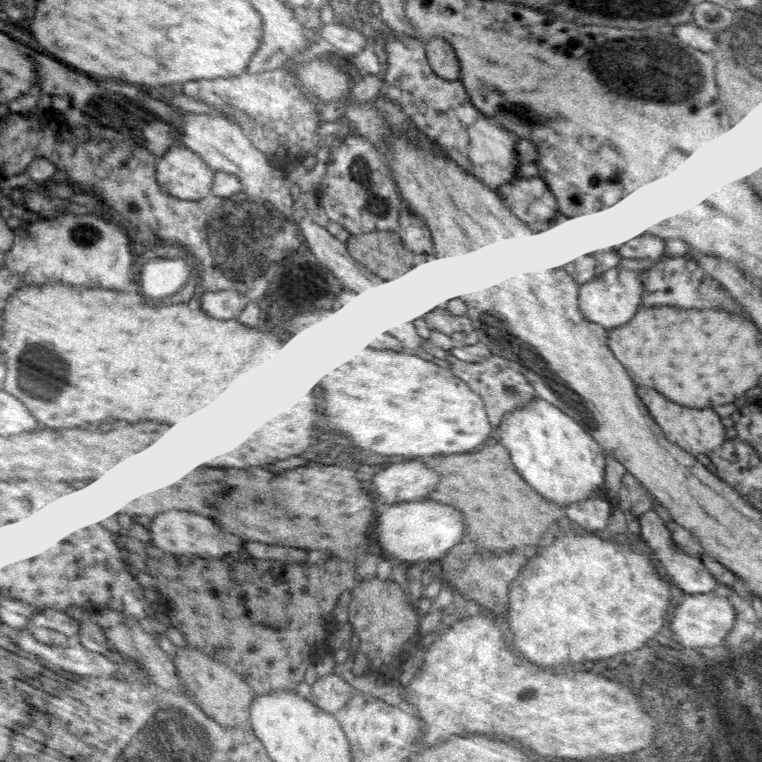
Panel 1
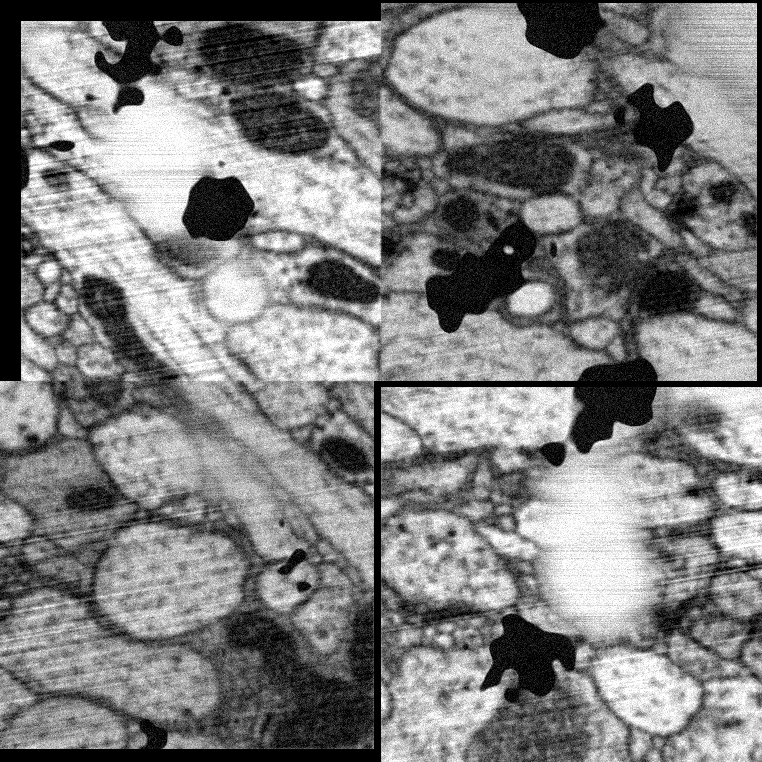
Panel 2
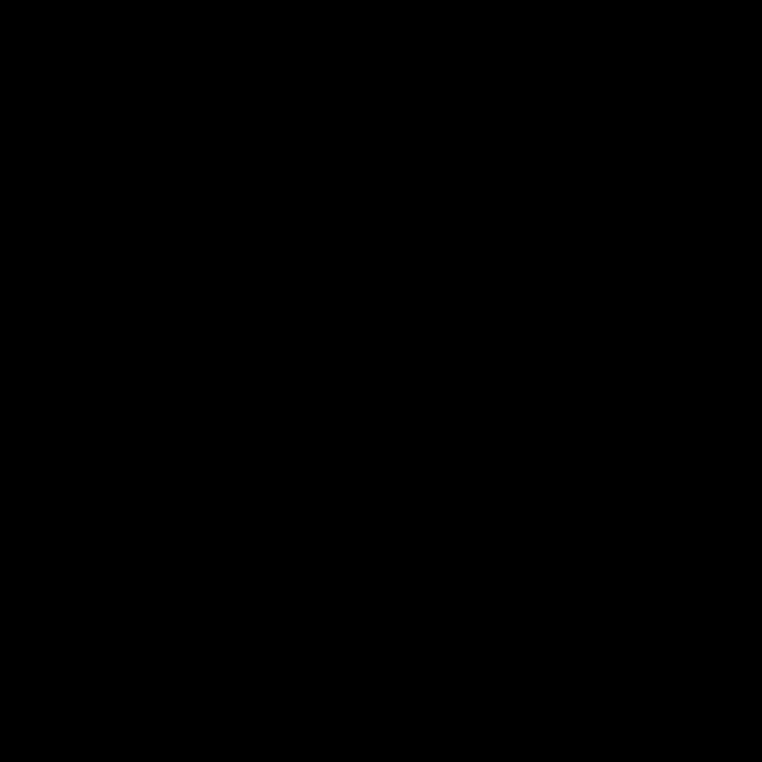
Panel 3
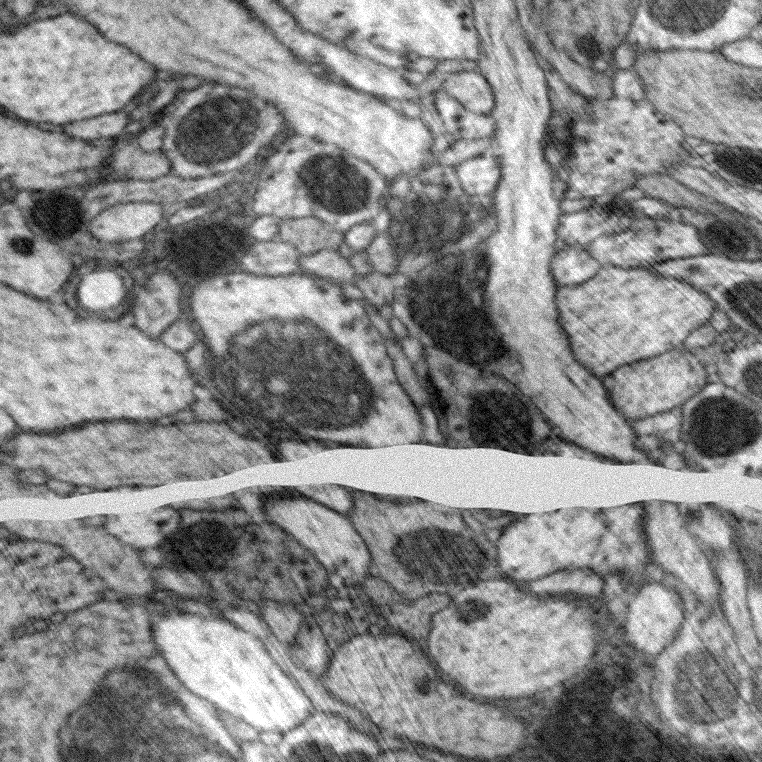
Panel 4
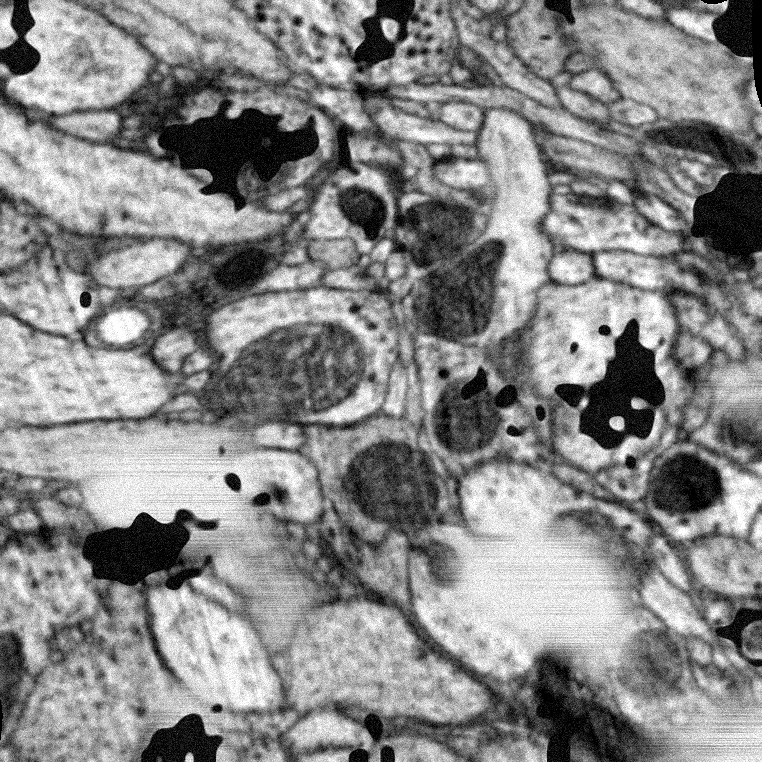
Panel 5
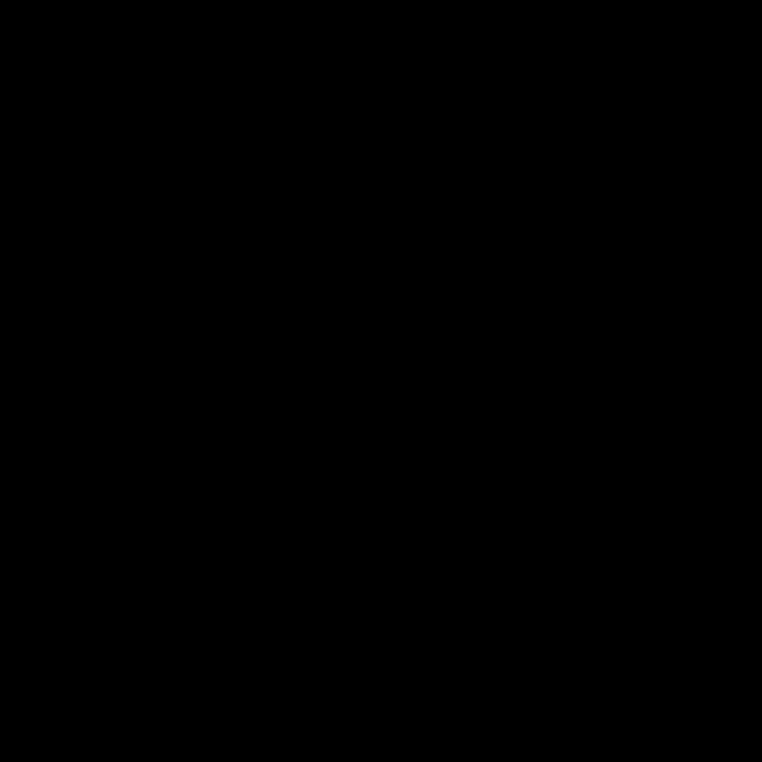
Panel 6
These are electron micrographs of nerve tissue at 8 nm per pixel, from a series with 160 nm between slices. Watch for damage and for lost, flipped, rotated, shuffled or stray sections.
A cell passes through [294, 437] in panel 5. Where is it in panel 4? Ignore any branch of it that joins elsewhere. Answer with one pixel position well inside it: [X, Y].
[321, 488]

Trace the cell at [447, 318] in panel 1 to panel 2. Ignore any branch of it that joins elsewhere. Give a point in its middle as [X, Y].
[47, 321]

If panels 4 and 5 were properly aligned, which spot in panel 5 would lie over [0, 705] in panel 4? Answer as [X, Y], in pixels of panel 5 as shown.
[50, 731]

